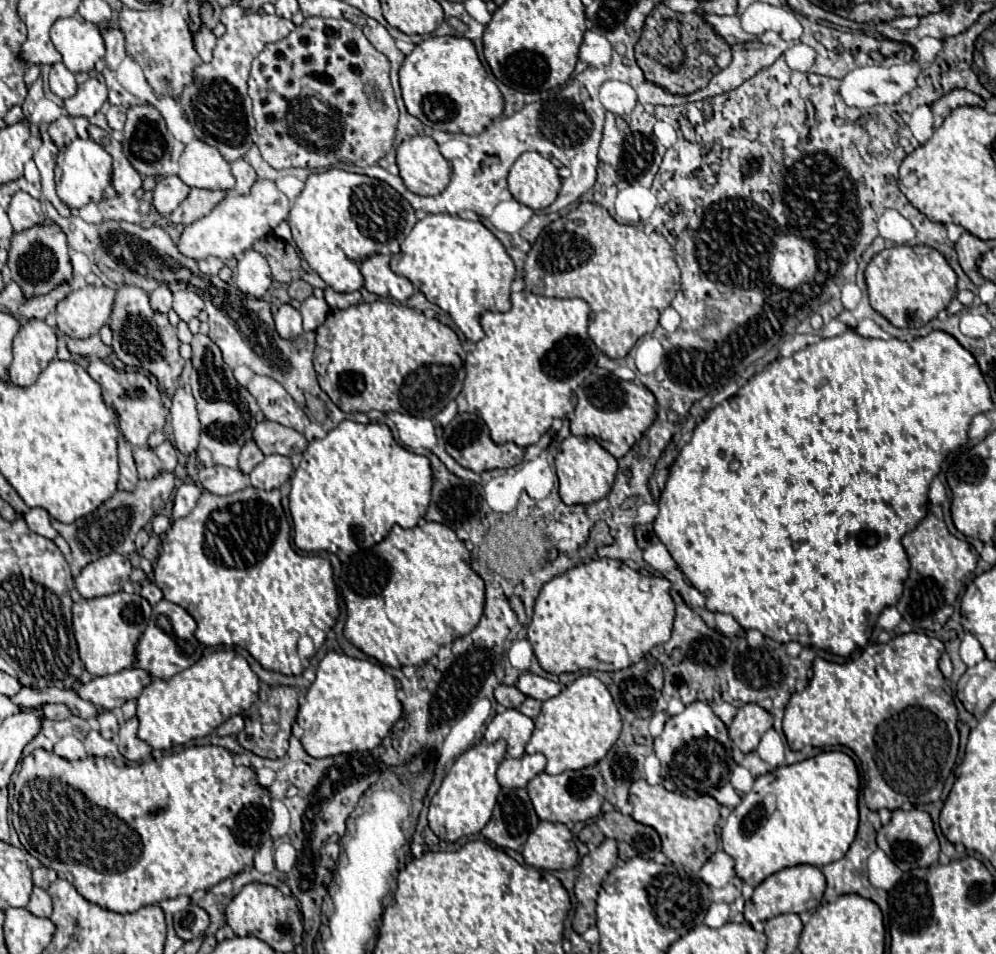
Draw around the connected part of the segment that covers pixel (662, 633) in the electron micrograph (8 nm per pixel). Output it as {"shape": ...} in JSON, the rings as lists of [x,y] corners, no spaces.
{"shape":[[[595,559],[553,577],[543,585],[535,601],[533,621],[527,629],[527,639],[533,645],[539,665],[553,675],[585,669],[615,672],[631,667],[633,663],[643,659],[643,655],[647,655],[655,645],[665,643],[671,637],[675,603],[669,595],[669,587],[671,583],[665,577],[641,575],[639,571],[615,559]]]}

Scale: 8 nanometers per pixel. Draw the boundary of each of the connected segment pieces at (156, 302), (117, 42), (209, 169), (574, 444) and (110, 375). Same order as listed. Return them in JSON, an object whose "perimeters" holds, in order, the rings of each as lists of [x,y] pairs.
{"perimeters":[[[[157,287],[151,295],[151,307],[153,311],[159,311],[159,313],[169,313],[171,309],[171,291],[167,291],[167,287]]],[[[109,29],[103,33],[103,39],[105,39],[105,47],[107,47],[107,53],[105,53],[105,63],[111,71],[115,71],[119,67],[119,63],[127,57],[125,55],[125,39],[123,39],[123,33],[121,31],[115,31],[115,29]]],[[[193,139],[185,151],[179,157],[179,173],[183,183],[189,187],[201,187],[201,189],[233,189],[235,187],[235,177],[231,175],[231,165],[223,159],[217,147],[203,143],[201,139]]],[[[569,435],[557,449],[555,455],[555,469],[559,477],[559,493],[563,503],[577,505],[577,503],[595,503],[609,495],[615,475],[617,475],[617,459],[603,449],[591,437],[575,437]]],[[[93,359],[87,365],[87,373],[103,387],[103,399],[115,407],[117,415],[119,415],[119,427],[123,437],[137,445],[143,447],[147,443],[147,437],[153,431],[163,431],[165,427],[165,407],[163,407],[163,399],[161,399],[161,391],[157,389],[155,383],[151,383],[151,379],[139,371],[117,371],[115,367],[107,365],[101,359]]]]}

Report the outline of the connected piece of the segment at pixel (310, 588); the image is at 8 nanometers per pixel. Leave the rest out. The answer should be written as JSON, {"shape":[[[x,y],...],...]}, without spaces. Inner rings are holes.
{"shape":[[[247,487],[245,491],[239,491],[239,493],[233,493],[229,497],[219,497],[219,495],[213,495],[213,493],[203,493],[199,503],[195,505],[195,509],[187,515],[187,517],[181,517],[177,521],[173,521],[171,529],[165,533],[165,539],[163,539],[163,547],[161,547],[161,555],[157,559],[157,565],[155,565],[155,583],[157,587],[163,591],[165,599],[171,601],[171,603],[177,603],[181,607],[185,607],[197,621],[197,631],[195,631],[195,637],[207,645],[207,647],[217,647],[217,645],[237,645],[237,647],[243,647],[247,649],[265,669],[269,671],[277,671],[277,673],[283,673],[283,675],[301,675],[305,665],[301,663],[299,655],[297,655],[297,639],[301,635],[309,635],[315,643],[315,649],[319,649],[325,641],[325,635],[327,631],[335,625],[337,617],[339,617],[339,597],[337,597],[337,589],[335,589],[335,581],[333,581],[333,569],[331,569],[331,563],[323,557],[318,555],[308,555],[295,553],[291,549],[291,543],[289,543],[289,521],[283,513],[283,507],[281,507],[281,493],[275,489],[275,491],[257,491],[253,487]]]}

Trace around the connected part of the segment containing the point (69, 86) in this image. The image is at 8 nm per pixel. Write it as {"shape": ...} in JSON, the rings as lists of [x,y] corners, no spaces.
{"shape":[[[63,63],[51,65],[51,71],[49,71],[49,87],[61,99],[67,99],[67,97],[75,95],[75,91],[77,91],[75,77],[73,77],[73,73]]]}

